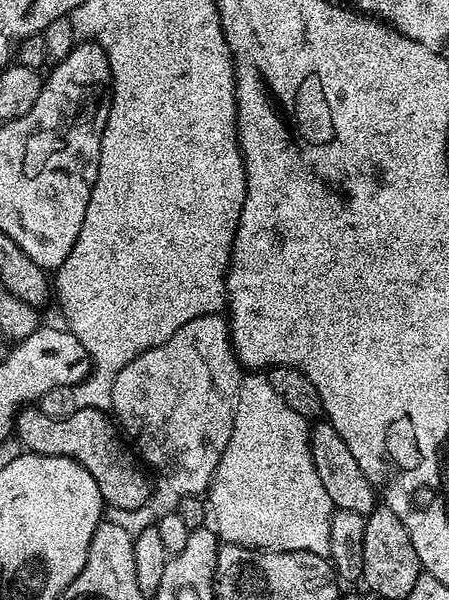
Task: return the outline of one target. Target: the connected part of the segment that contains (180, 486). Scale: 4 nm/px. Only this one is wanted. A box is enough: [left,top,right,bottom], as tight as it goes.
[110,313,245,496]

